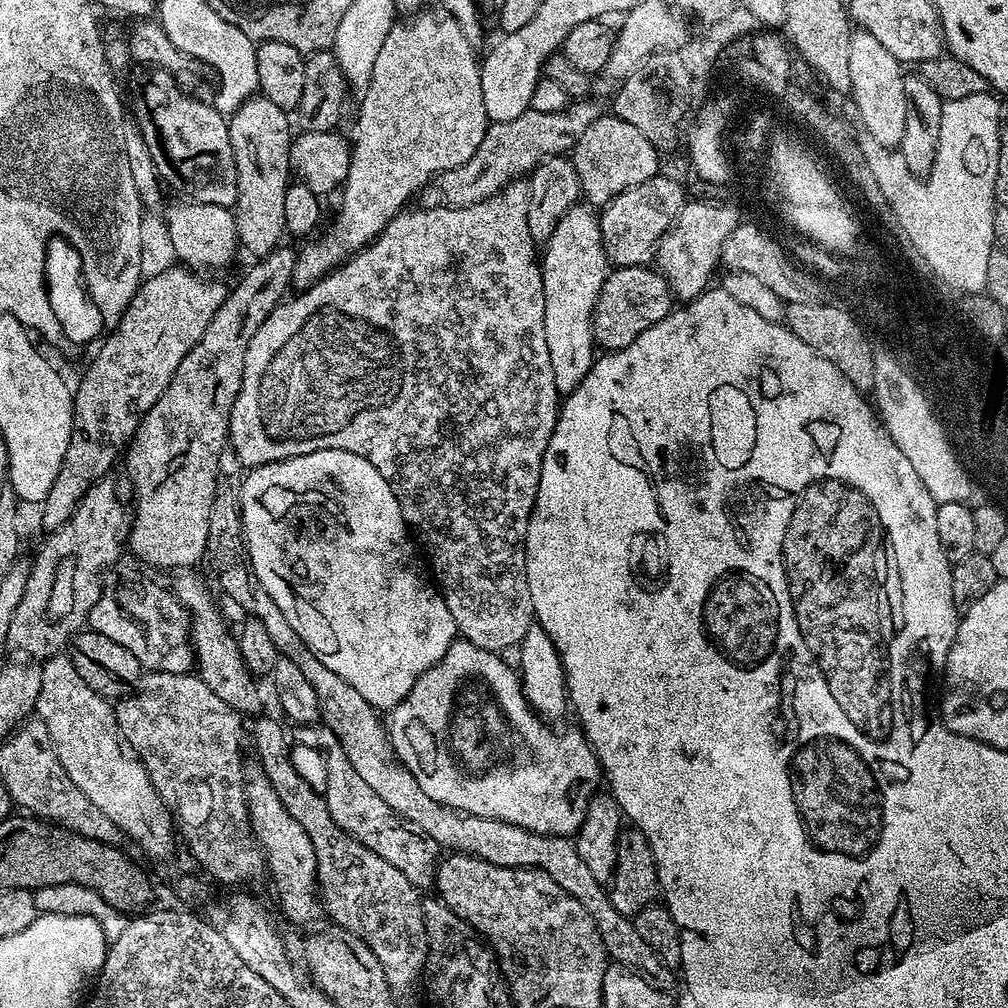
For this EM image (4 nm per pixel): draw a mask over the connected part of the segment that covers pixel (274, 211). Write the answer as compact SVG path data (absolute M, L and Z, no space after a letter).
M263 94L252 96L238 110L232 113L228 120L228 133L230 134L230 146L234 150L236 159L236 203L234 215L236 218L236 239L239 247L244 248L252 255L252 258L269 256L275 248L281 247L283 236L286 236L284 215L286 214L286 190L290 183L290 150L294 139L293 121L288 121L289 113L279 108L272 99Z

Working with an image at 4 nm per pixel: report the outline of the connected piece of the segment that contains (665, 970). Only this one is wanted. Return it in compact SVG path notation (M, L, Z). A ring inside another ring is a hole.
M270 597L252 600L252 604L256 604L252 616L260 619L266 626L279 655L290 658L310 681L310 686L314 686L314 694L318 694L320 720L334 734L334 738L338 738L340 749L346 754L346 758L350 758L350 766L358 770L362 782L366 782L366 786L370 786L370 790L374 790L374 794L378 794L378 798L382 798L382 802L386 802L390 810L398 813L403 820L410 821L415 828L422 830L422 834L434 838L434 842L449 853L473 856L482 862L503 868L536 868L554 878L554 882L558 882L558 886L562 886L566 894L578 898L586 914L594 918L594 926L598 926L598 934L602 934L602 942L615 963L640 973L645 980L652 981L661 990L671 989L673 969L661 960L656 951L646 946L645 940L638 935L635 923L614 910L612 897L605 885L600 884L598 878L594 878L594 873L586 867L586 862L582 862L582 854L578 854L575 839L538 834L522 826L494 818L482 818L469 812L457 812L455 808L434 802L434 798L430 798L422 790L422 786L418 786L414 776L396 759L385 725L380 725L380 720L376 717L379 716L377 709L366 702L366 698L362 698L362 694L358 694L358 690L354 690L354 686L350 686L346 678L334 674L330 666L324 665L316 657L314 650L310 650L310 646L306 646L306 642L302 642L302 638L294 634L290 622L286 622L286 614L282 614L282 610L274 606Z

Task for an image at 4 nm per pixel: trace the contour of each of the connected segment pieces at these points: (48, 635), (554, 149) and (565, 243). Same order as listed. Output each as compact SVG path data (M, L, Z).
M112 478L97 480L93 488L80 500L74 514L47 537L48 541L39 550L34 562L29 567L26 591L10 620L7 631L7 647L22 652L32 660L45 660L57 655L67 647L68 641L81 631L87 623L91 608L97 604L102 595L104 582L102 574L104 568L112 561L116 561L121 550L129 539L128 512L116 493L116 484Z
M569 103L561 112L543 113L529 107L518 118L489 123L478 150L462 166L441 172L436 177L435 187L440 187L440 196L445 205L468 206L479 200L488 200L495 192L501 192L511 184L531 173L538 162L557 154L567 153L576 147L577 140L602 114L596 104Z
M578 202L563 218L551 239L546 242L542 252L542 271L544 273L544 297L546 298L546 346L550 349L550 366L554 366L554 386L557 392L573 392L586 378L594 359L594 341L592 339L592 311L598 302L598 294L604 286L604 280L610 271L610 261L604 246L604 236L600 233L600 216L592 213L587 203Z

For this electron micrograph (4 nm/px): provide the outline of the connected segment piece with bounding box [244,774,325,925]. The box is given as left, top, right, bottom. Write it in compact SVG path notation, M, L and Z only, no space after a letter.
M257 774L249 775L244 782L244 793L248 803L248 819L252 825L252 835L258 845L266 865L267 871L272 871L276 879L276 886L280 890L280 908L288 920L296 924L315 925L319 916L325 915L324 905L318 895L316 886L316 859L314 858L314 846L294 822L294 818L282 806L274 786L267 776Z

